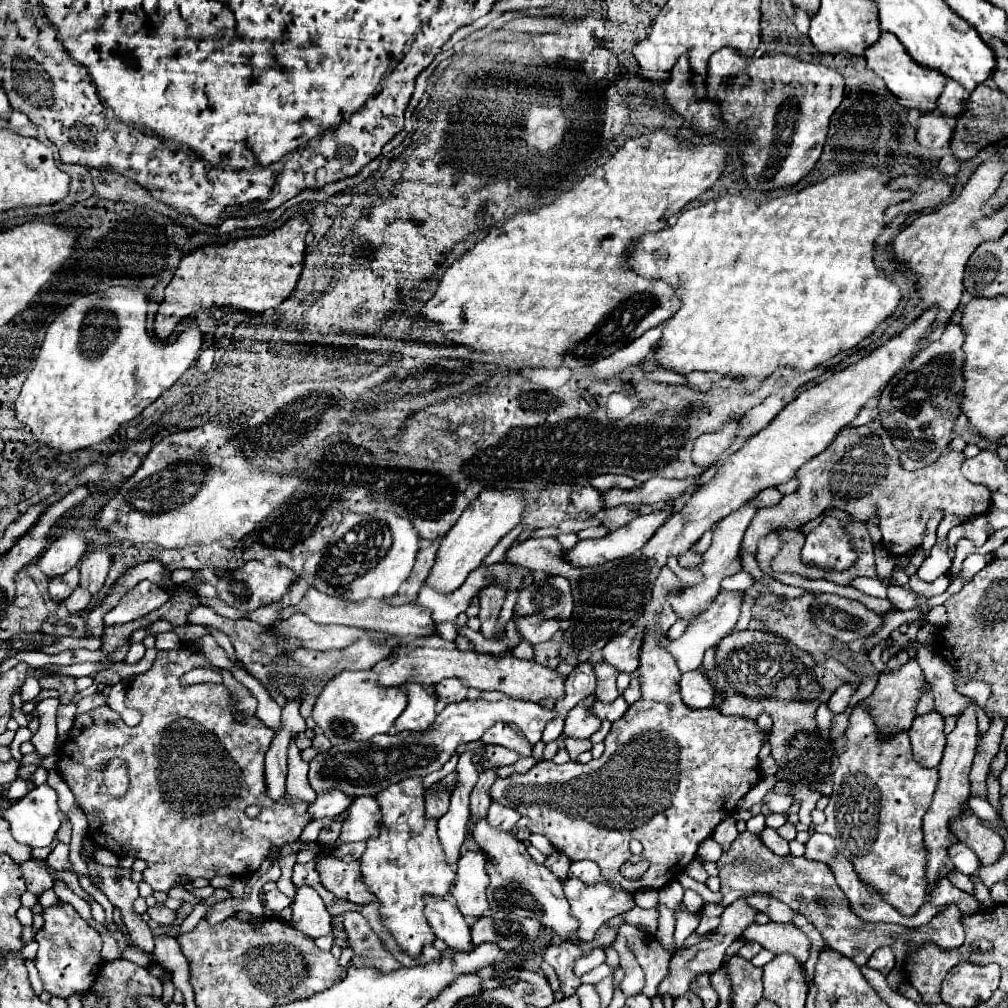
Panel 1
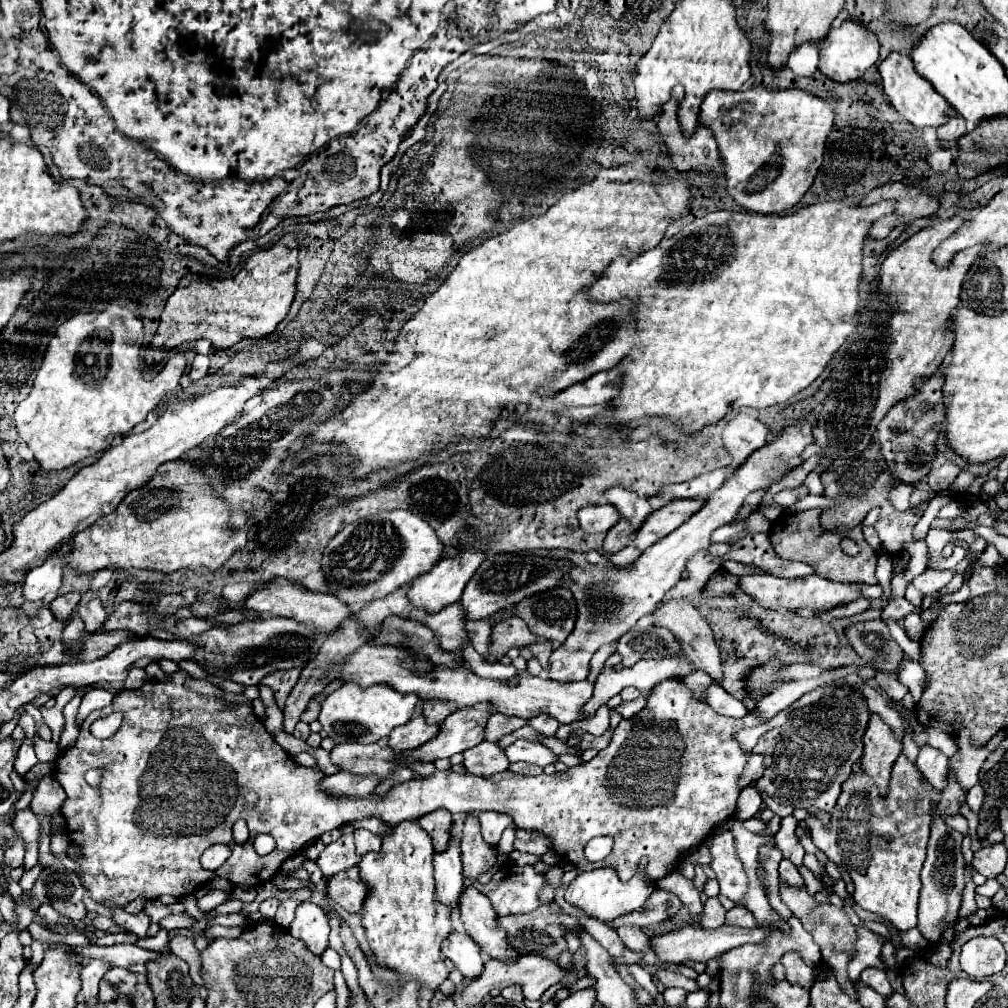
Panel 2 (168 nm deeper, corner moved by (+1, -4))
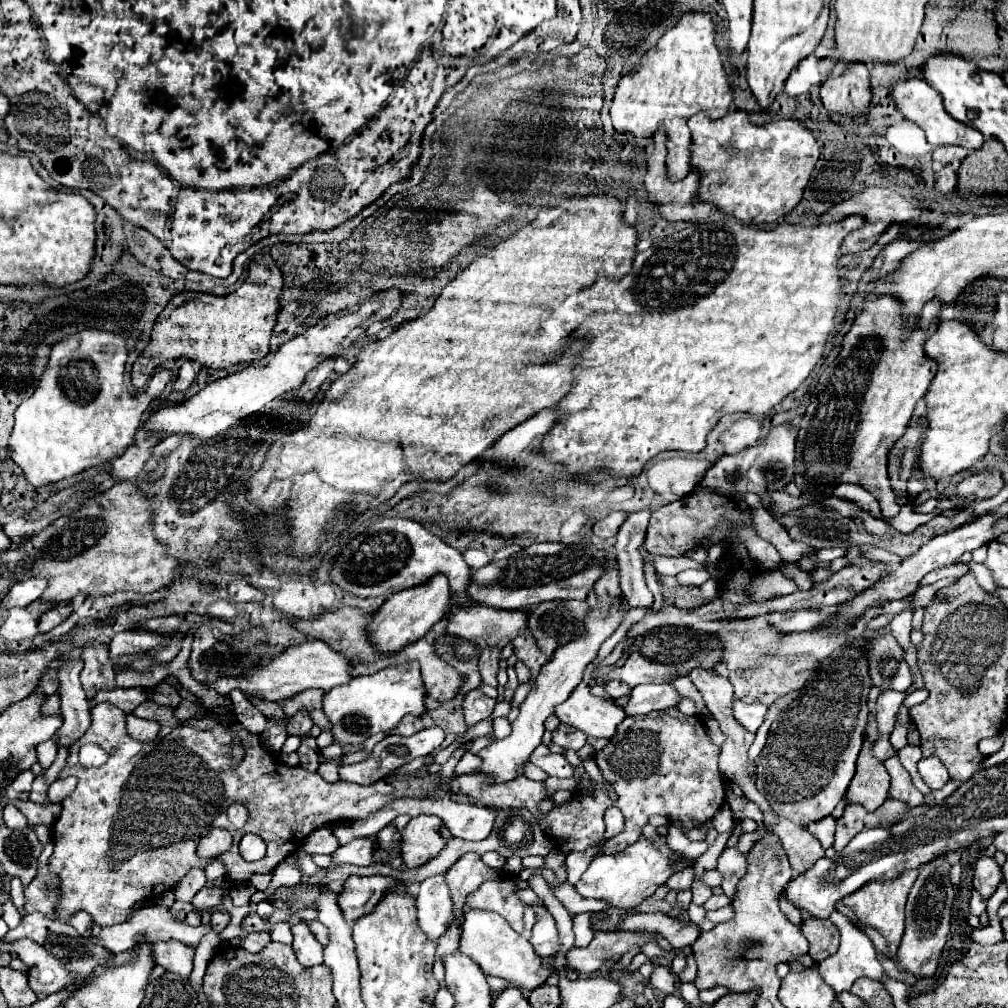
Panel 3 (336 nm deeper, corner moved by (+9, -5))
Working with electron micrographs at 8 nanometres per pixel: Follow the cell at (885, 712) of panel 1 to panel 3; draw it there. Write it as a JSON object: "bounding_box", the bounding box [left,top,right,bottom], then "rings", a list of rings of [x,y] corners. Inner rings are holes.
{"bounding_box":[846,740,890,810],"rings":[[[864,740],[856,760],[856,774],[846,792],[846,806],[860,804],[866,810],[876,810],[888,798],[888,788],[890,776],[884,764],[878,758],[874,758],[872,742]]]}

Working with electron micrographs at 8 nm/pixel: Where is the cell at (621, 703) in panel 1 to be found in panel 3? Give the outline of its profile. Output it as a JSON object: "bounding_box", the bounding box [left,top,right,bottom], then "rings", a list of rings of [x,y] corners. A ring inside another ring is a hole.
{"bounding_box":[624,684,682,716],"rings":[[[640,684],[632,688],[632,696],[624,710],[628,716],[650,714],[654,710],[660,712],[666,708],[676,708],[680,700],[682,696],[670,684]]]}

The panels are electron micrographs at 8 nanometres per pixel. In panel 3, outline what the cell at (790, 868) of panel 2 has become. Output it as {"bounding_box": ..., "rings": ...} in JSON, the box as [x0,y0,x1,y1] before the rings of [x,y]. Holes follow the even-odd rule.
{"bounding_box":[780,898,802,928],"rings":[[[782,898],[782,900],[780,900],[780,910],[784,912],[784,916],[788,916],[788,918],[790,918],[790,922],[792,922],[792,924],[798,924],[798,928],[802,926],[800,910],[798,910],[796,906],[792,906],[792,904],[788,904],[788,900],[786,900],[786,898]]]}

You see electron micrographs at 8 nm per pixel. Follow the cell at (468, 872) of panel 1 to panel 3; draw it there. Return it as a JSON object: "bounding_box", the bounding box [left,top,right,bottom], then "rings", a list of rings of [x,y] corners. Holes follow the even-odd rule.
{"bounding_box":[460,910,554,990],"rings":[[[466,910],[464,924],[462,924],[462,936],[460,936],[460,950],[470,956],[484,974],[488,976],[500,976],[512,986],[520,986],[526,990],[534,990],[554,974],[552,968],[546,968],[540,960],[540,956],[534,952],[532,944],[518,932],[510,928],[510,924],[498,916],[496,912],[486,910]]]}

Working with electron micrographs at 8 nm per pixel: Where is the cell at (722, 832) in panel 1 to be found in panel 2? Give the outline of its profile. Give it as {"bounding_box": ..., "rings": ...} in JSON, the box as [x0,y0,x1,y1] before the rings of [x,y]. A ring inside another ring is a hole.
{"bounding_box":[710,831,748,905],"rings":[[[730,831],[716,833],[710,837],[710,867],[716,871],[720,883],[720,893],[726,895],[736,905],[742,905],[742,899],[748,891],[748,875],[742,867],[742,861],[736,853],[734,835]]]}

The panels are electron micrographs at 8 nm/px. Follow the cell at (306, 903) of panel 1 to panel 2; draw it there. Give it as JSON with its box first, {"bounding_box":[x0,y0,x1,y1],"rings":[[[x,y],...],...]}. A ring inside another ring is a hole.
{"bounding_box":[288,903,328,955],"rings":[[[300,903],[296,907],[296,917],[288,931],[296,939],[302,939],[314,955],[320,955],[328,947],[328,917],[324,909],[314,903]]]}

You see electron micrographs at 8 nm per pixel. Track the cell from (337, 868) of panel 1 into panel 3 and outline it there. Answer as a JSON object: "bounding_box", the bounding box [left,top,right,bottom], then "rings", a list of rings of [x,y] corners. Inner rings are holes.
{"bounding_box":[338,876,398,924],"rings":[[[350,876],[346,880],[346,888],[342,894],[338,894],[338,904],[344,912],[344,918],[350,920],[350,924],[366,914],[370,914],[376,904],[398,884],[394,876]]]}

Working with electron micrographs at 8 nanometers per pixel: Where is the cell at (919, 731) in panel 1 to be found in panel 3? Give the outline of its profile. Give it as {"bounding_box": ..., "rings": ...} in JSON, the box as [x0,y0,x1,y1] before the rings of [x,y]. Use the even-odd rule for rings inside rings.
{"bounding_box":[918,756,950,790],"rings":[[[936,756],[922,758],[922,760],[918,762],[918,770],[920,770],[924,782],[926,782],[932,790],[942,788],[942,786],[950,780],[950,776],[948,776],[948,772],[946,772],[946,766],[944,766]]]}

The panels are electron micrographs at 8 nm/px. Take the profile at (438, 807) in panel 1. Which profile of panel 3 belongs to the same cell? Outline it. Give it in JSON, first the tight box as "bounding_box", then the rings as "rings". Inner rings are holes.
{"bounding_box":[400,816,446,868],"rings":[[[418,816],[402,830],[400,858],[406,868],[416,868],[430,862],[446,846],[446,838],[440,836],[442,820],[436,816]]]}

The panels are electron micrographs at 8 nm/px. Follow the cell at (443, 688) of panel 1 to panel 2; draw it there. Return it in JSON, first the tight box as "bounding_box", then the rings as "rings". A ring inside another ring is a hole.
{"bounding_box":[424,699,456,725],"rings":[[[430,699],[424,703],[424,715],[430,725],[442,723],[442,719],[446,719],[450,713],[454,713],[454,709],[456,709],[454,705],[450,707],[450,703],[440,701],[440,699]]]}

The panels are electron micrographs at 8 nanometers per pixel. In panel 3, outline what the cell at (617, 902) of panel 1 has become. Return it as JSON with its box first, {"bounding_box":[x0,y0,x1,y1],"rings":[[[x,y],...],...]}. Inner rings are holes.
{"bounding_box":[576,836,686,910],"rings":[[[640,836],[624,852],[596,856],[592,860],[592,864],[588,866],[588,870],[582,874],[582,878],[578,880],[576,890],[578,890],[578,894],[582,894],[586,898],[610,900],[612,906],[622,908],[622,910],[630,910],[630,908],[636,908],[644,898],[652,896],[652,892],[674,874],[672,866],[682,860],[686,860],[684,854],[668,848],[668,842],[664,836],[660,836],[656,840]]]}

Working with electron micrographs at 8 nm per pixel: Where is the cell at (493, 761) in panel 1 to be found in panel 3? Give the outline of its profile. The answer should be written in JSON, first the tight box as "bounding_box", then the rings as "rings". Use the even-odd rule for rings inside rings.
{"bounding_box":[454,752,480,776],"rings":[[[466,752],[466,754],[462,756],[462,760],[458,762],[458,766],[454,768],[454,776],[470,774],[470,772],[474,772],[474,770],[478,768],[478,764],[480,764],[480,758],[478,758],[476,754],[472,754],[472,752]]]}

